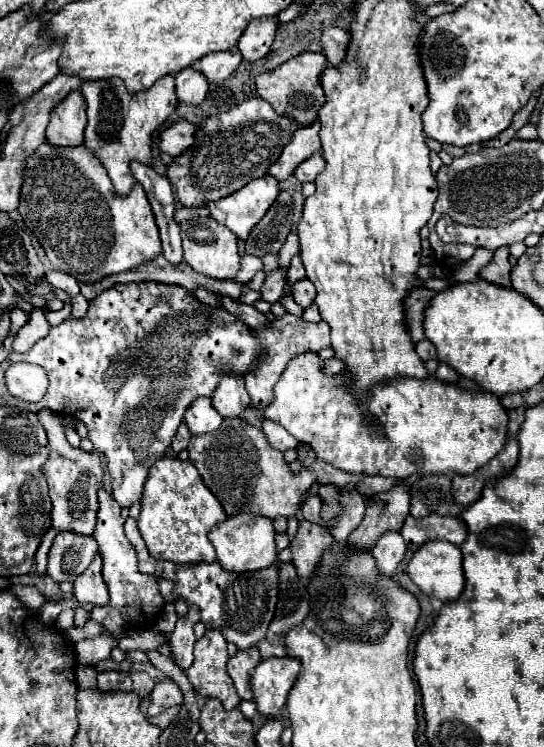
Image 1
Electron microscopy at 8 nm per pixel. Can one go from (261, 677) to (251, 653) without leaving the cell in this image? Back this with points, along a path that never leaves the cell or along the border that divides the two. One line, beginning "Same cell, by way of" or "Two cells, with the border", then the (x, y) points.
Two cells, with the border (253, 699), (253, 690), (251, 687), (251, 673), (252, 670), (255, 669), (255, 667), (261, 662), (261, 659)

